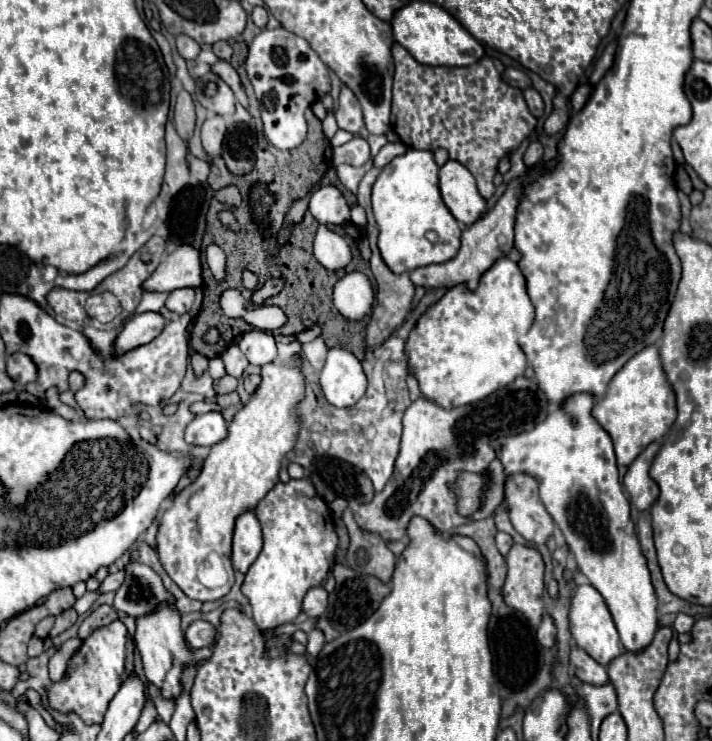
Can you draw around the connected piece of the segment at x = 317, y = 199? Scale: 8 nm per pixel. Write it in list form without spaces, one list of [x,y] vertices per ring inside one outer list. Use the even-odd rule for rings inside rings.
[[[325,185],[313,191],[309,211],[319,225],[343,225],[349,221],[349,205],[337,187]]]

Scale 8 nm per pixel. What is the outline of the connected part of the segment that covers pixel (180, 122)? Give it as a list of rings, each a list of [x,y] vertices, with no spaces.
[[[181,91],[175,105],[175,129],[185,143],[189,143],[195,129],[195,107],[187,91]]]

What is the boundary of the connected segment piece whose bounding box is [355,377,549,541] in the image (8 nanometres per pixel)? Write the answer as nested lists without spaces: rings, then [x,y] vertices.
[[[517,377],[511,385],[497,389],[477,403],[453,409],[439,407],[435,401],[419,397],[405,411],[401,453],[389,485],[385,485],[381,493],[375,493],[373,501],[359,505],[355,513],[359,529],[379,533],[385,541],[395,541],[405,539],[405,527],[413,515],[425,517],[443,533],[449,533],[463,523],[471,523],[473,517],[463,517],[457,511],[459,497],[451,489],[457,485],[459,473],[483,473],[489,461],[495,459],[491,447],[493,439],[529,431],[541,423],[547,413],[549,399],[537,381],[527,377]]]

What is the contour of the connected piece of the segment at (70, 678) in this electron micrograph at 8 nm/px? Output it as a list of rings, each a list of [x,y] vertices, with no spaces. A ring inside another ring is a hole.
[[[121,619],[95,629],[67,661],[67,679],[63,677],[45,689],[49,707],[59,713],[77,713],[89,725],[101,723],[109,701],[115,697],[121,683],[133,675],[133,647],[135,645]]]

